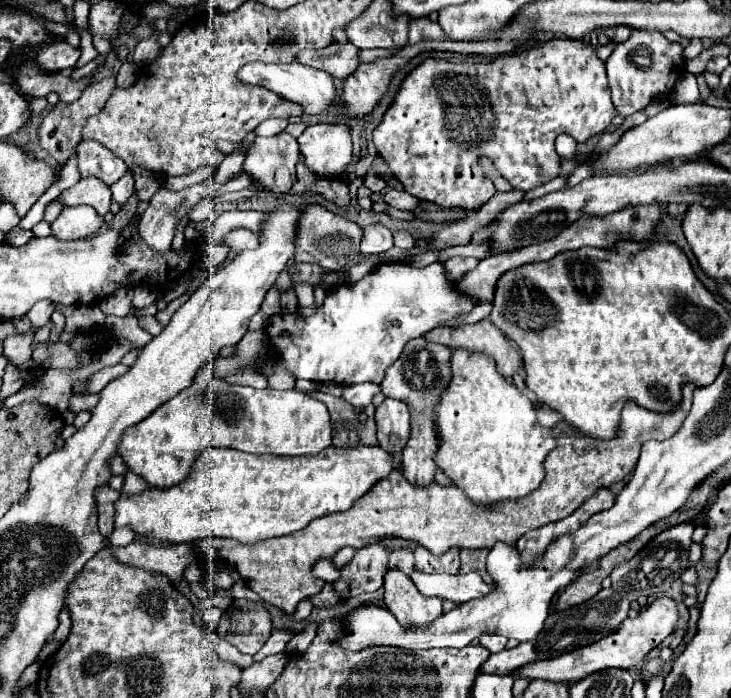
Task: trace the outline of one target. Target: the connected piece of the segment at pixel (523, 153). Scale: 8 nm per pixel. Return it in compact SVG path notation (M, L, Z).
M551 39L541 47L533 47L533 49L523 49L521 53L513 53L513 55L501 55L501 57L489 57L489 59L475 59L473 63L461 63L459 59L425 59L417 69L413 69L405 81L401 83L397 95L395 95L395 103L387 109L381 125L373 131L373 143L379 151L379 155L385 159L385 163L389 165L389 169L393 171L393 175L403 183L403 187L417 199L425 199L425 201L433 201L439 207L461 207L461 209L479 209L483 203L487 203L493 195L495 195L495 185L493 181L483 173L479 159L487 157L493 167L511 183L511 187L515 189L523 189L523 191L531 191L555 177L561 175L561 157L555 151L555 137L561 133L571 135L577 143L585 143L587 139L603 133L609 125L611 119L615 117L615 109L613 109L613 101L611 101L611 91L609 91L609 83L607 83L607 73L605 73L605 63L597 57L595 49L591 45L583 45L583 41L575 41L575 39Z

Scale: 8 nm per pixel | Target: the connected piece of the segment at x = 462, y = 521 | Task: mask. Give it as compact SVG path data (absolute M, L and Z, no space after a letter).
M695 383L683 385L683 399L673 413L653 413L649 409L637 407L635 403L625 403L619 431L613 439L559 435L557 447L547 455L547 475L539 485L539 491L533 491L527 495L527 499L519 499L519 503L507 503L503 511L479 511L479 507L471 507L471 503L467 503L467 495L463 495L463 491L459 491L455 485L441 487L431 483L431 487L411 487L411 483L403 479L403 471L399 467L391 471L387 479L379 481L345 513L323 515L313 519L303 531L265 539L253 545L219 539L217 555L219 559L227 561L241 575L247 587L259 593L263 601L291 615L301 599L321 591L323 581L313 575L313 565L321 559L333 559L333 555L343 547L361 549L385 537L415 541L429 549L433 555L443 555L451 547L491 549L497 541L513 545L527 531L571 515L589 497L593 497L595 491L619 483L629 471L633 471L645 441L667 439L679 431L691 409L691 397L695 389Z

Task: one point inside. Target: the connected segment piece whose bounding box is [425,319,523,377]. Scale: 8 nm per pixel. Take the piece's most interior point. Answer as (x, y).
(483, 337)

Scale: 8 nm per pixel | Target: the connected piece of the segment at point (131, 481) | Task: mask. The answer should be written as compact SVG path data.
M128 472L125 475L125 484L122 489L122 492L127 495L135 495L141 493L143 489L147 489L147 485L143 483L143 479L135 475L133 472Z

